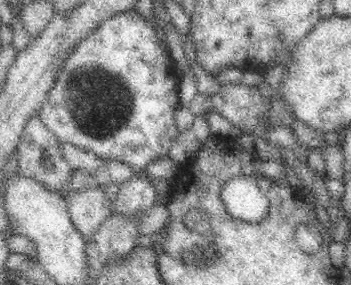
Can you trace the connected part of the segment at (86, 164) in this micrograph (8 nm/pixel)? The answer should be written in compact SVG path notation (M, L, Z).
M57 141L56 143L61 151L62 159L65 160L69 168L72 170L91 169L101 183L110 182L109 172L101 162L102 158L97 157L93 151L83 150L66 142Z

